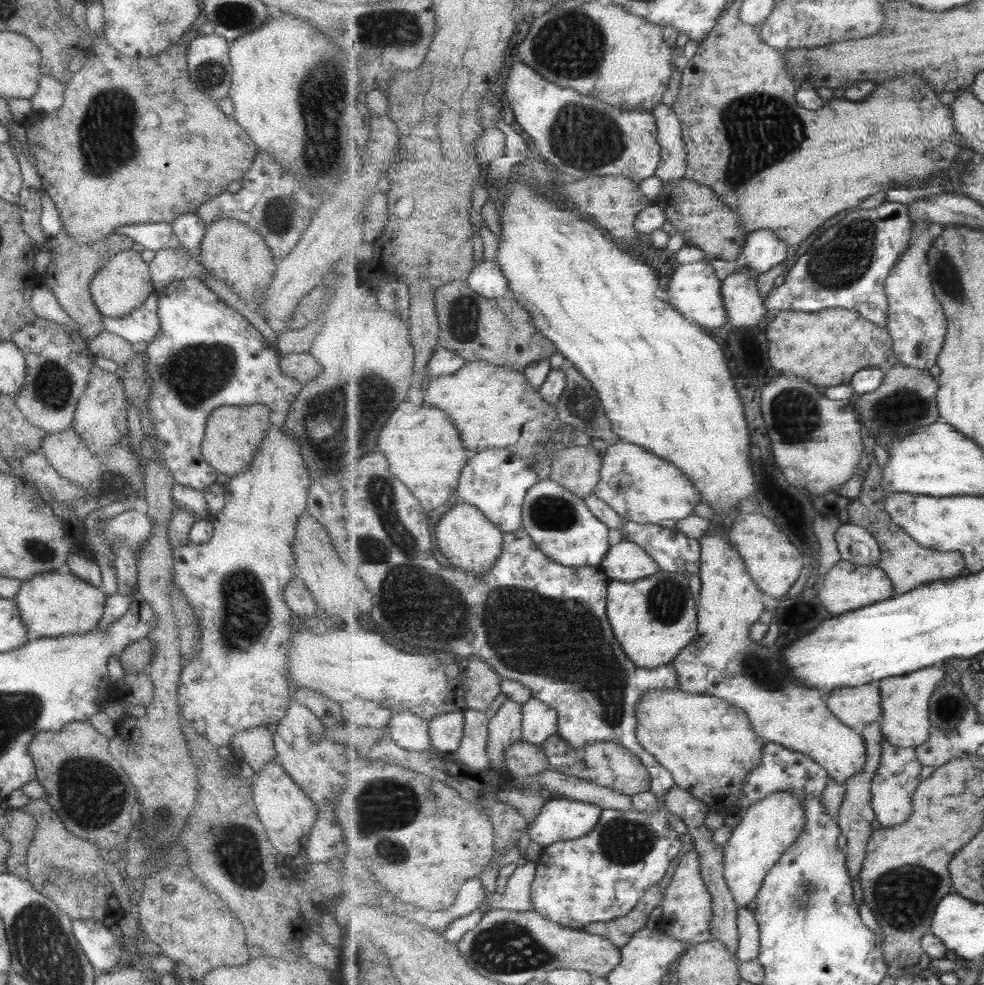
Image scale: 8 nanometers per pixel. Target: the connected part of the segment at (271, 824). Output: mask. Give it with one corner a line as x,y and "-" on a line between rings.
277,761
267,762
259,773
253,775
250,783
256,816
271,846
283,856
302,852
317,818
316,805
293,783

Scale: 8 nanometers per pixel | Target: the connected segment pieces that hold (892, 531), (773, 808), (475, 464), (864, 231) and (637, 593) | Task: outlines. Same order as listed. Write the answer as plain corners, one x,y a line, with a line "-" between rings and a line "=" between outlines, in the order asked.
873,459
864,479
862,493
850,503
847,510
850,514
851,523
864,527
877,539
881,549
879,567
891,577
895,592
903,594
936,580
954,579
961,576
961,570
966,568
966,560
963,558
962,552
941,552
931,548
923,548
919,541
911,537
893,520
886,508
888,497
883,492
883,477
883,469
877,464
877,460
=
783,790
773,792
742,815
740,823
723,848
724,876
739,907
745,907
757,898
767,874
797,841
799,835
803,834
807,819
802,801
796,794
=
489,449
469,454
457,496
459,501
481,509
504,534
517,532
524,528
522,512
527,493
539,481
539,473
532,468
528,459
507,449
=
886,200
881,203
878,207
872,209
856,209
846,214
843,219
835,223
835,226
828,228
818,239
815,239
807,252
803,255
803,258
797,260
797,264
794,264
793,268
786,275
785,282
778,288
772,288
770,290
770,295
765,297
766,307
769,312
769,321
774,320
781,311
786,310
801,310
801,312
820,312
825,310
825,308
845,308
851,309
859,312
866,320
873,322
876,326
880,328
888,327
888,316
890,315
890,300
886,294
886,281
890,276
890,273
894,271
894,267
898,264
898,261
902,258
902,255
907,251
907,247
911,246
911,237
914,224
911,218
910,208
906,204
891,202
=
664,570
635,582
611,580
607,616
623,650
641,668
654,669
671,663
698,635
698,605
691,592
691,575

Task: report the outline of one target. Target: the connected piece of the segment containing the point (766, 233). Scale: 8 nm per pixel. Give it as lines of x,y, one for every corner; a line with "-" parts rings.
769,228
757,230
748,235
748,243
742,252
741,261
758,274
769,272
777,264
783,263
787,256
791,256
792,248
785,244
775,232

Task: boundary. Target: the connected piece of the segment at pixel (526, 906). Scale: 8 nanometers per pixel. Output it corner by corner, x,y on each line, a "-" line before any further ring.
537,862
518,863
514,874
508,880
506,893
491,895
487,903
489,911
502,907
521,912
533,911
531,892
536,878
536,868

